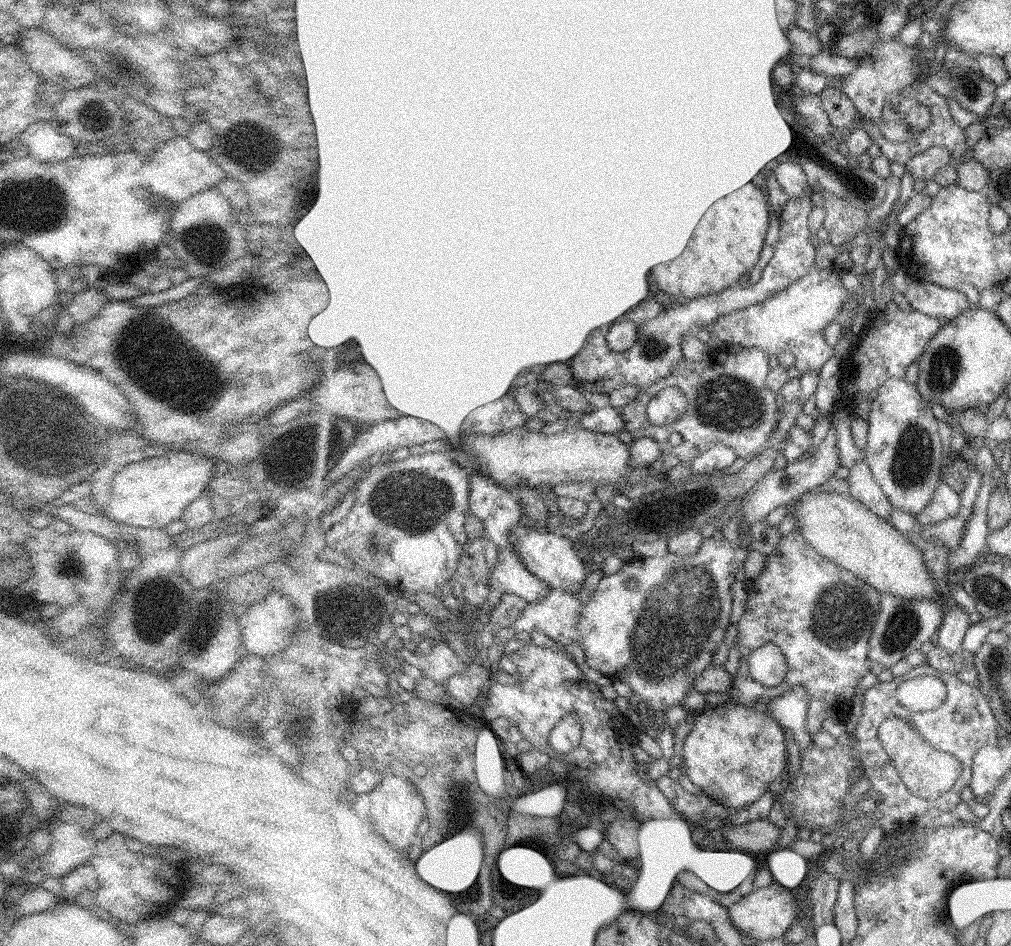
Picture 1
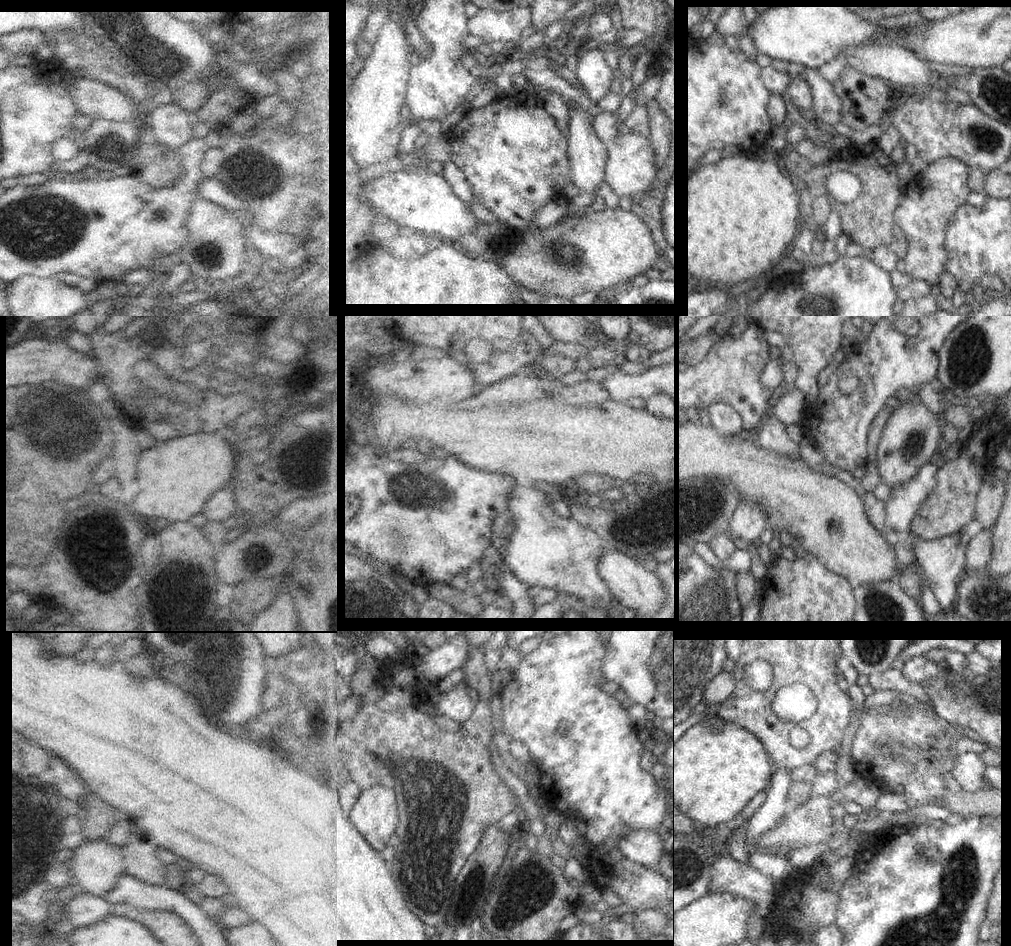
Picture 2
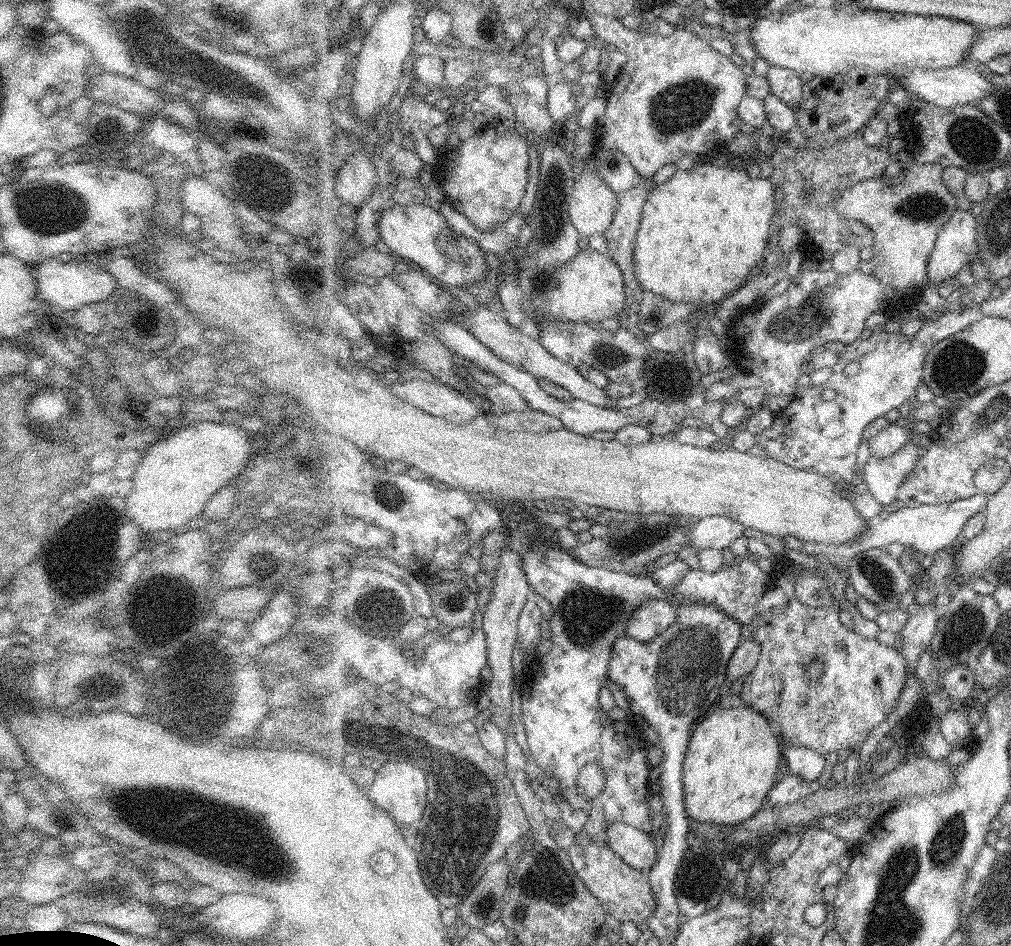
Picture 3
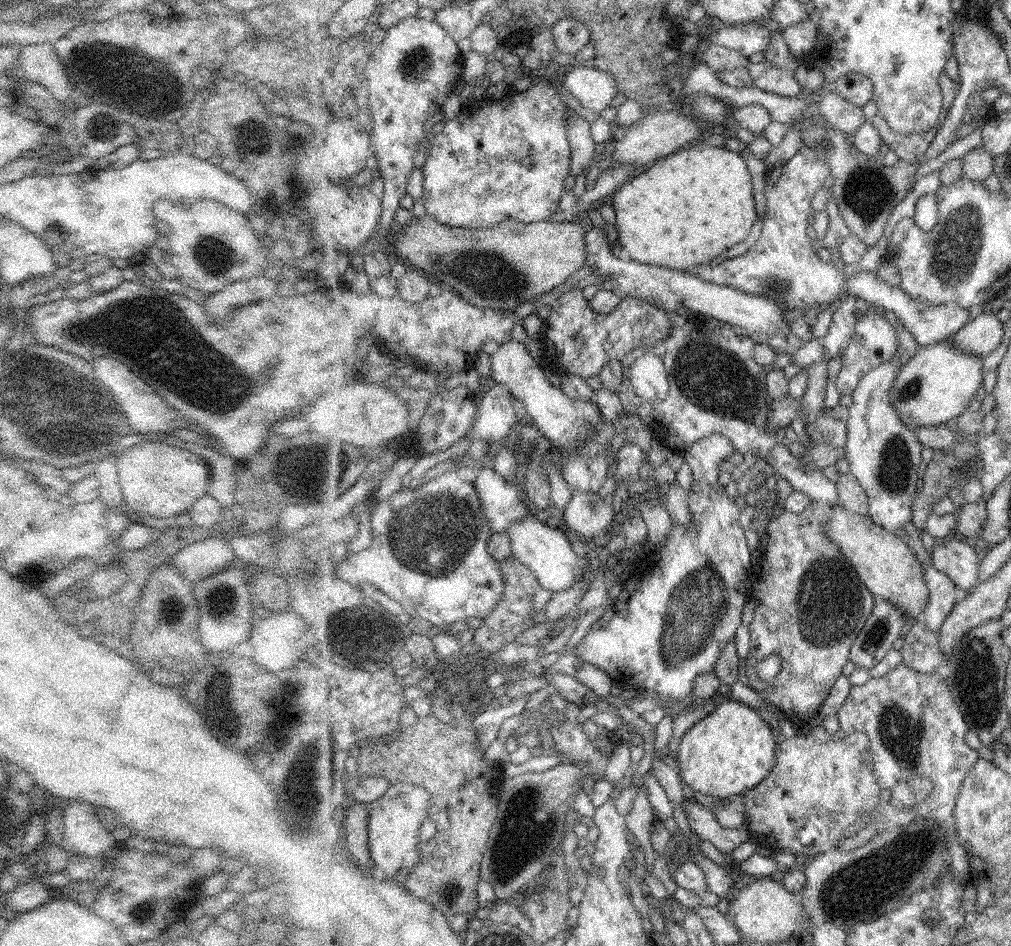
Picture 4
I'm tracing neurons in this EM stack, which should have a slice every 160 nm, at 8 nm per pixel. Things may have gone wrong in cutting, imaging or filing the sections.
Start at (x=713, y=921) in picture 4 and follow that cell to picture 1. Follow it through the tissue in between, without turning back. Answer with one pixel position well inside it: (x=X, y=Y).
(x=678, y=901)

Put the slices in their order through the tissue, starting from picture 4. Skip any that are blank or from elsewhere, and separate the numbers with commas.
4, 1, 2, 3

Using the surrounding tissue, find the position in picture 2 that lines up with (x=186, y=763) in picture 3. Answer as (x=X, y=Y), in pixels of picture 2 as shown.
(x=215, y=768)

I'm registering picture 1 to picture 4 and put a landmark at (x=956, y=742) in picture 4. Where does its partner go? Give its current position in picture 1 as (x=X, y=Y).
(x=981, y=734)

